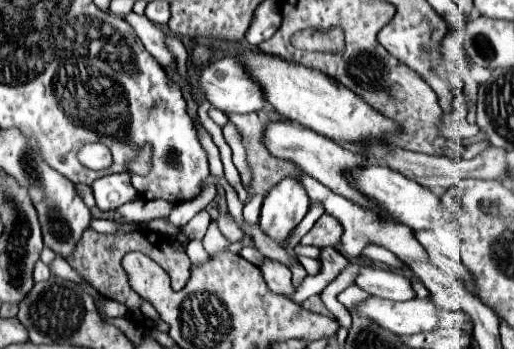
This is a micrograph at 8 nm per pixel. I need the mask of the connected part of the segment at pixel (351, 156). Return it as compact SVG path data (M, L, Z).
M280 119L280 121L270 121L266 125L264 147L270 151L272 157L294 163L304 173L310 173L310 177L316 177L318 181L322 181L326 187L334 189L336 193L352 197L354 201L362 201L362 205L370 205L370 201L366 201L366 197L358 197L358 193L354 193L354 189L350 189L350 185L346 185L346 179L338 173L338 169L342 169L342 167L346 169L346 165L362 165L362 161L366 161L366 159L360 159L356 153L340 147L332 139L328 139L312 129L306 129L304 125L300 125L296 121Z

